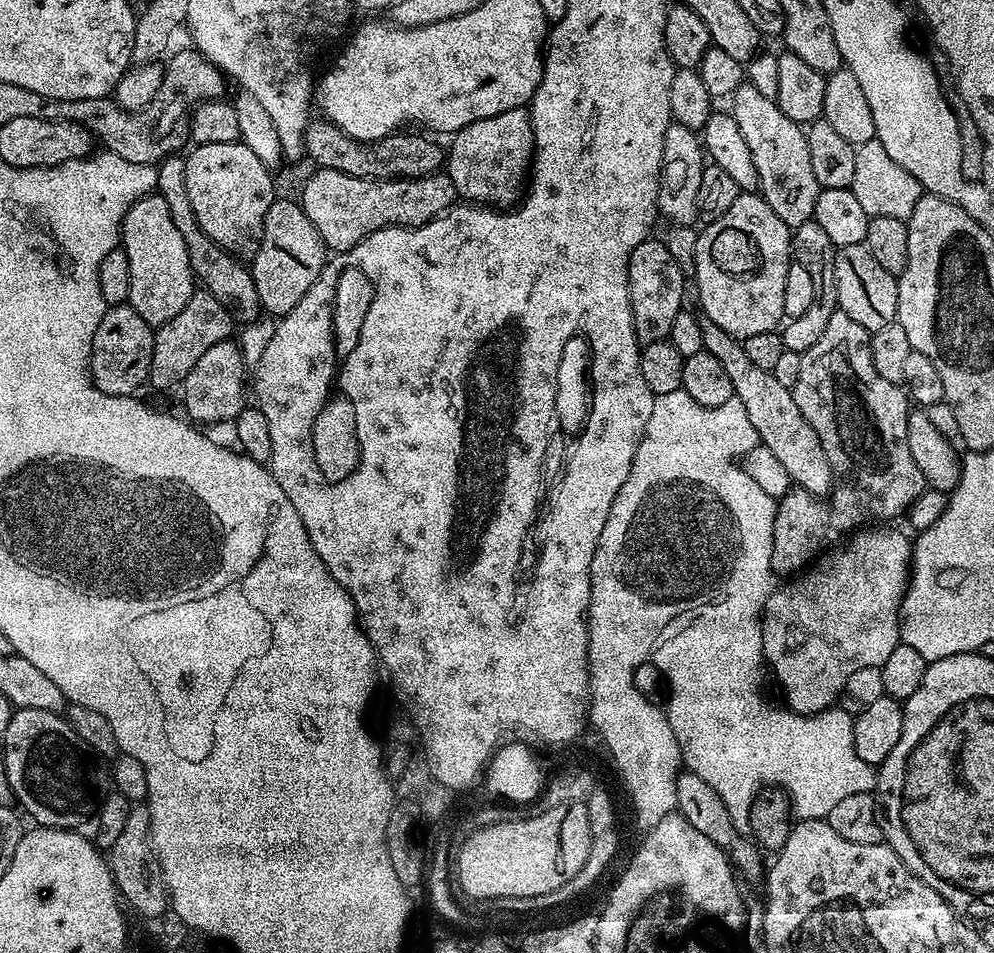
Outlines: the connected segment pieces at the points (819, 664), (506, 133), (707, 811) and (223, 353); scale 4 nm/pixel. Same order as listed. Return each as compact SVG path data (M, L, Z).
M868 526L863 530L857 531L851 537L853 540L849 542L848 548L842 549L841 552L832 550L827 554L821 555L815 561L814 566L809 567L803 574L781 583L784 584L781 588L779 585L769 594L760 620L764 658L767 667L772 667L772 672L776 675L776 680L780 683L781 690L784 691L785 701L783 700L783 703L791 711L795 712L797 716L814 716L818 712L824 712L827 708L833 707L839 701L840 692L846 686L846 678L850 678L850 674L855 674L858 670L866 670L867 668L881 668L886 662L886 658L890 658L890 653L894 651L894 646L901 643L900 604L904 600L904 593L910 579L913 541L910 536L908 540L906 533L899 532L898 529L892 527L896 526Z
M524 108L506 110L506 114L494 114L494 118L482 118L455 133L451 140L452 145L446 148L446 174L454 182L454 190L461 201L508 210L525 195L534 159L534 145L532 117Z
M687 770L681 771L680 775L676 777L676 806L679 815L684 816L686 822L690 822L690 826L694 826L694 830L706 834L706 838L710 838L710 842L714 842L723 850L733 869L743 879L745 876L750 883L757 883L756 885L765 879L766 860L760 857L761 849L747 835L745 835L746 837L740 836L741 829L730 818L726 806L722 806L722 798L718 798L718 790L712 789L704 779L698 778L698 774Z
M229 338L218 342L215 346L210 346L210 350L206 350L202 358L198 358L194 370L190 370L190 374L186 374L184 379L182 393L184 392L185 413L183 412L183 415L200 426L227 420L235 421L236 415L246 407L244 371L246 365L243 352L235 339Z

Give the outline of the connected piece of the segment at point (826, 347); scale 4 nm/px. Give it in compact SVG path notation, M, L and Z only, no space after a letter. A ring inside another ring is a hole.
M837 310L834 314L830 314L830 323L826 325L825 332L818 337L818 342L814 342L814 346L810 346L810 350L806 350L802 354L802 370L798 373L798 382L794 382L792 387L792 396L794 402L798 404L798 409L802 412L803 417L806 418L806 422L817 431L818 438L821 439L822 446L825 447L826 456L830 462L830 470L833 474L830 493L832 505L827 504L827 499L812 496L810 493L801 490L788 491L778 500L776 517L774 518L774 546L772 547L772 571L777 577L784 576L780 578L788 578L801 570L807 569L821 553L833 547L832 540L838 539L843 532L849 531L848 533L851 533L869 522L892 522L895 521L892 520L895 516L902 515L903 517L909 511L909 508L912 507L915 500L925 492L925 480L921 471L918 470L917 463L914 462L913 455L910 454L910 447L907 441L910 397L901 385L894 382L886 382L886 378L882 378L882 374L878 374L878 370L874 370L874 358L870 358L869 339L870 333L862 326L858 326L858 322L854 322L854 318L850 318L850 314Z

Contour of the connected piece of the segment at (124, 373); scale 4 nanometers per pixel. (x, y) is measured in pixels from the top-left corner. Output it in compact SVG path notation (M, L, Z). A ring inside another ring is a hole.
M117 304L109 307L105 312L102 322L98 322L98 334L94 334L94 346L90 358L92 369L92 381L102 390L111 396L130 396L139 393L140 387L148 384L148 371L150 370L150 358L154 354L154 328L153 325L142 318L132 309L131 304Z

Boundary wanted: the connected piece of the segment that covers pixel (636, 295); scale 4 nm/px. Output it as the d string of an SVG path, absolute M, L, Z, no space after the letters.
M649 238L642 241L642 243L634 249L634 254L630 254L630 258L628 259L630 310L634 318L634 334L640 339L641 345L668 339L670 326L674 323L674 318L678 318L678 314L685 307L684 280L686 280L686 274L680 269L678 262L674 262L667 243L665 243L663 239L656 239L657 238Z

